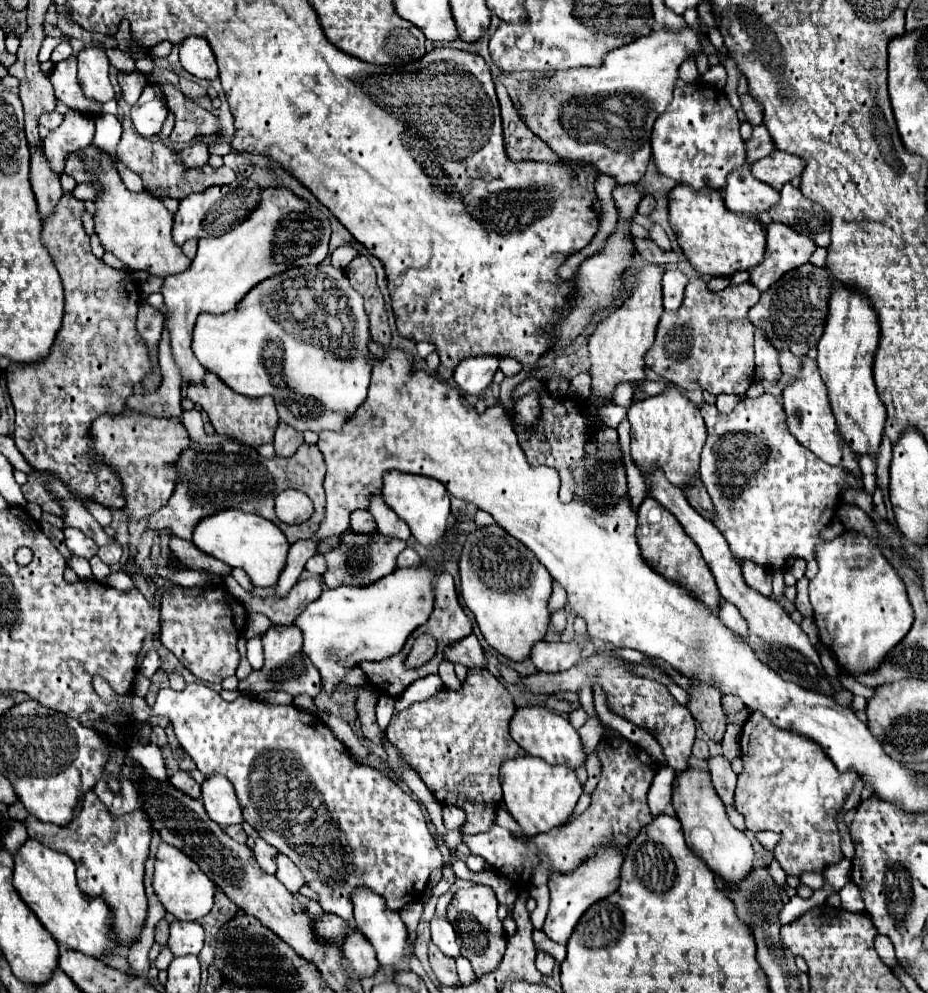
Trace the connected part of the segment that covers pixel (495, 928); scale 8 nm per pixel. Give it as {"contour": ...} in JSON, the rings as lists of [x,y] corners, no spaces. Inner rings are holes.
{"contour":[[[471,885],[471,887],[459,889],[447,907],[447,921],[455,927],[461,941],[459,943],[461,955],[471,961],[477,977],[483,977],[485,973],[497,969],[505,953],[507,935],[503,931],[501,919],[497,917],[497,897],[491,887]]]}

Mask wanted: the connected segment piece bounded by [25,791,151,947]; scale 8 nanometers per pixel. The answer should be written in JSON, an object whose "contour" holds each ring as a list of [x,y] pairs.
{"contour":[[[91,791],[83,797],[81,811],[69,825],[59,827],[53,823],[43,823],[33,815],[25,821],[25,825],[31,839],[37,839],[53,851],[69,855],[75,861],[79,887],[91,897],[101,897],[107,901],[109,909],[113,909],[113,941],[125,947],[133,945],[141,935],[147,917],[143,871],[149,857],[151,825],[145,813],[137,809],[131,815],[113,817]]]}

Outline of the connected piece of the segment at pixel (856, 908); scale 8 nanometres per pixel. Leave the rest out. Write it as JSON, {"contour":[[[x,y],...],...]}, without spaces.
{"contour":[[[847,883],[839,891],[839,897],[841,897],[841,907],[847,909],[847,911],[851,911],[851,913],[861,913],[865,909],[861,893],[859,893],[859,889],[853,883]]]}

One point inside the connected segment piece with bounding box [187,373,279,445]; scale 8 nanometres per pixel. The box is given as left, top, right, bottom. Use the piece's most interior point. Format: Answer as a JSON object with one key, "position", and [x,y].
{"position":[253,421]}

